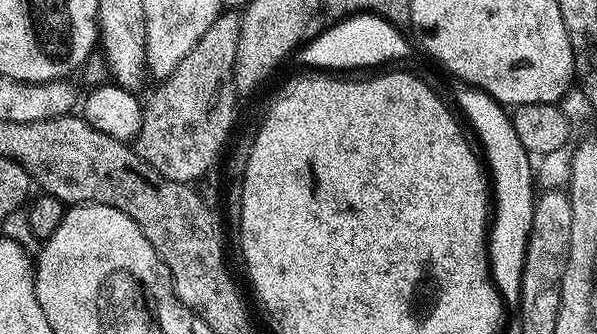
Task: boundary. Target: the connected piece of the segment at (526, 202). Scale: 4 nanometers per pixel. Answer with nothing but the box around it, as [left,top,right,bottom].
[456,84,534,304]

